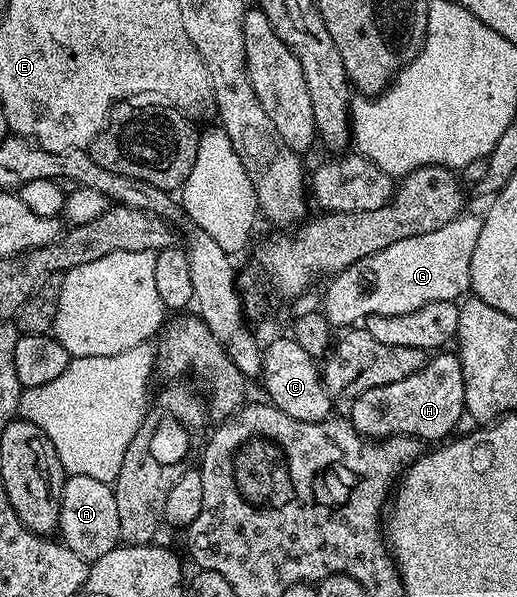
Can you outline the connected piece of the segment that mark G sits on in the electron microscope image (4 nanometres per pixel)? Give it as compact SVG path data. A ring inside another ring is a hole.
M462 214L447 222L447 226L439 226L439 230L431 230L431 234L415 234L415 238L403 238L403 242L395 242L387 246L387 250L379 250L359 263L347 266L347 270L336 273L328 281L325 288L325 305L323 311L329 323L338 329L345 330L350 326L360 325L367 317L377 314L405 314L425 306L427 302L460 301L470 291L471 254L475 254L475 246L479 242L479 230L482 217Z

